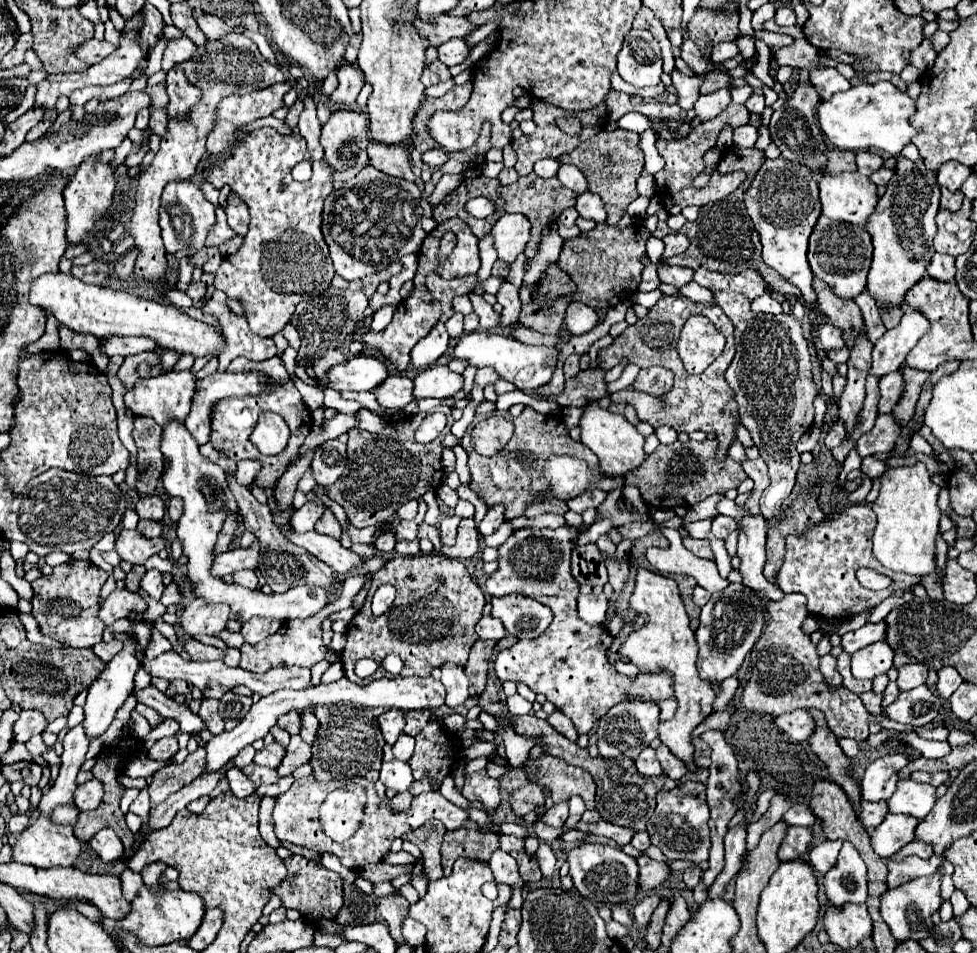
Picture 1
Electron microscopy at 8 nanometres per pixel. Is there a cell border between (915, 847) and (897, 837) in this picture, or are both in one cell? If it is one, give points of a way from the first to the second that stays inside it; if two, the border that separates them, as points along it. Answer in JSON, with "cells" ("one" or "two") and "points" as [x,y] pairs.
{"cells":"two","points":[[888,860],[889,857],[892,857],[894,854],[900,852],[900,850],[907,843],[911,843],[911,841],[915,840]]}

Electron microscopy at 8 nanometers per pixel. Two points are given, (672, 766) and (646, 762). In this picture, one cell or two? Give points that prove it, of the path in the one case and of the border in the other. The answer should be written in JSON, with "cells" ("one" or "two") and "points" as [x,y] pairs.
{"cells":"two","points":[[656,749],[656,756],[659,760],[659,763],[661,764],[661,767],[663,767],[664,774]]}

